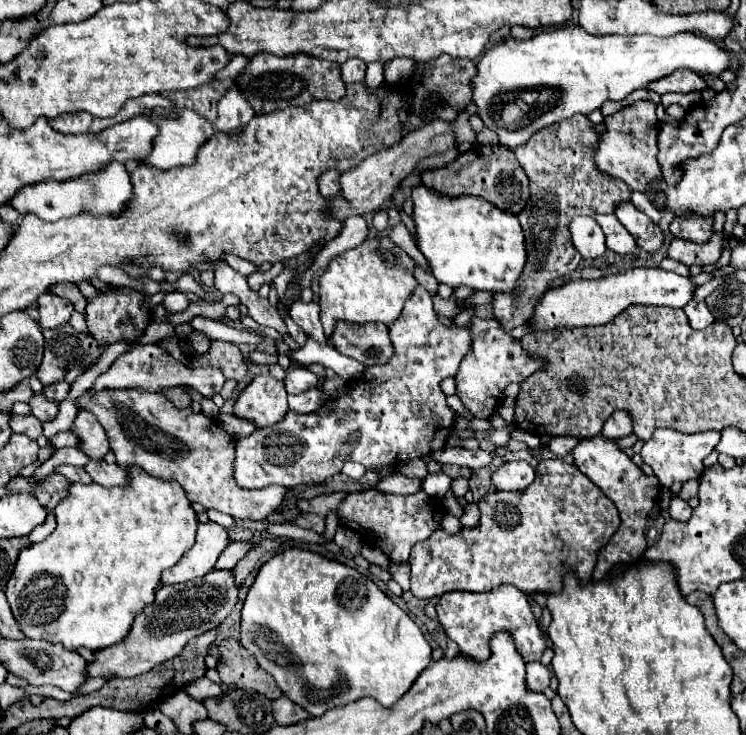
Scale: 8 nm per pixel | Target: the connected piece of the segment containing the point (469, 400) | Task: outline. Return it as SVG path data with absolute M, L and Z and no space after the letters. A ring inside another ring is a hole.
M473 316L469 330L471 330L471 352L469 356L465 356L455 376L457 396L475 418L489 418L497 408L507 384L523 382L537 370L543 370L543 358L533 358L529 352L525 352L521 348L521 342L515 340L509 332L505 332L501 328L501 322L495 318L483 320Z

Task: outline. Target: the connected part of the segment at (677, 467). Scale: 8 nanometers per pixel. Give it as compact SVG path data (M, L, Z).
M657 428L651 436L651 440L647 440L641 448L641 458L647 466L653 468L655 476L659 478L663 488L671 488L673 482L687 482L687 480L695 480L701 478L703 474L703 460L715 450L717 442L719 442L721 434L717 430L709 430L709 432L697 432L697 434L683 434L677 430L669 430L669 428Z

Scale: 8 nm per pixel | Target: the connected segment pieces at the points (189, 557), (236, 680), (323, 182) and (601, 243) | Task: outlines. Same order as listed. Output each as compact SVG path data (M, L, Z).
M213 522L199 524L193 548L187 550L175 566L161 574L161 584L181 584L205 576L209 570L213 570L219 554L227 548L227 544L229 536L223 526Z
M223 640L219 644L221 660L217 664L217 672L221 682L227 686L255 690L267 698L279 698L283 692L277 688L273 676L265 674L263 668L257 664L253 654L241 646L239 640Z
M329 170L319 176L319 192L325 198L331 198L339 192L339 172L337 170Z
M577 216L569 226L573 246L583 258L599 258L605 254L605 234L589 216Z

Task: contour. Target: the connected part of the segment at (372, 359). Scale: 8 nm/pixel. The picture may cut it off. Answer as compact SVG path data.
M337 322L333 332L333 346L343 356L355 358L363 366L387 364L393 356L389 328L385 324L349 324Z

